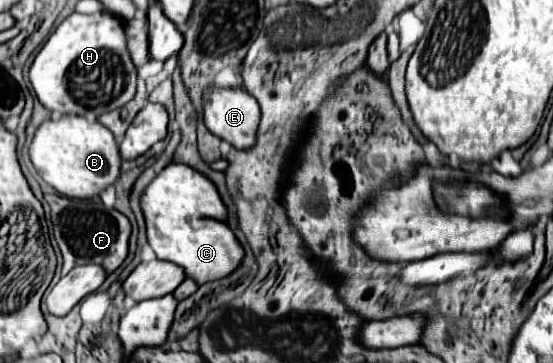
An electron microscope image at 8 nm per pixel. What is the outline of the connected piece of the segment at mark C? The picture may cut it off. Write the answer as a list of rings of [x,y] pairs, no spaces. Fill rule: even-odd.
[[[179,163],[167,165],[145,187],[139,203],[147,223],[147,241],[153,247],[155,255],[159,259],[165,259],[183,267],[187,277],[191,277],[199,285],[229,275],[241,263],[243,247],[239,245],[239,241],[235,245],[233,231],[223,223],[227,215],[225,205],[215,185],[207,177],[203,177],[199,171]],[[179,213],[191,215],[191,217],[185,221],[179,221]]]

